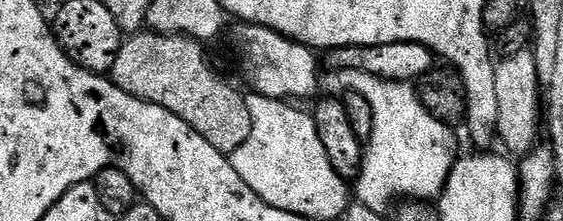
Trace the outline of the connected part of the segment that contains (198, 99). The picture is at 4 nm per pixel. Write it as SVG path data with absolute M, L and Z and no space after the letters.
M138 32L122 41L119 56L115 56L111 77L116 86L123 88L123 92L144 102L159 104L159 108L167 108L167 112L179 116L187 125L195 128L195 132L199 132L199 136L203 136L203 140L207 140L211 148L226 156L232 156L245 143L247 136L251 136L251 112L245 103L246 95L240 94L231 83L224 82L213 71L205 50L202 43L186 34Z

